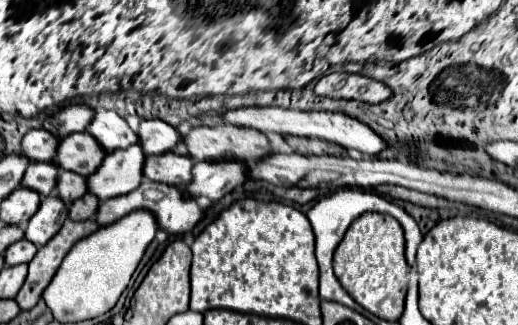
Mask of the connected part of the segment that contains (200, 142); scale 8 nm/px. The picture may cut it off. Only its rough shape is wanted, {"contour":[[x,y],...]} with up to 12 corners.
{"contour":[[227,124],[195,126],[181,140],[199,160],[269,154],[265,134]]}

